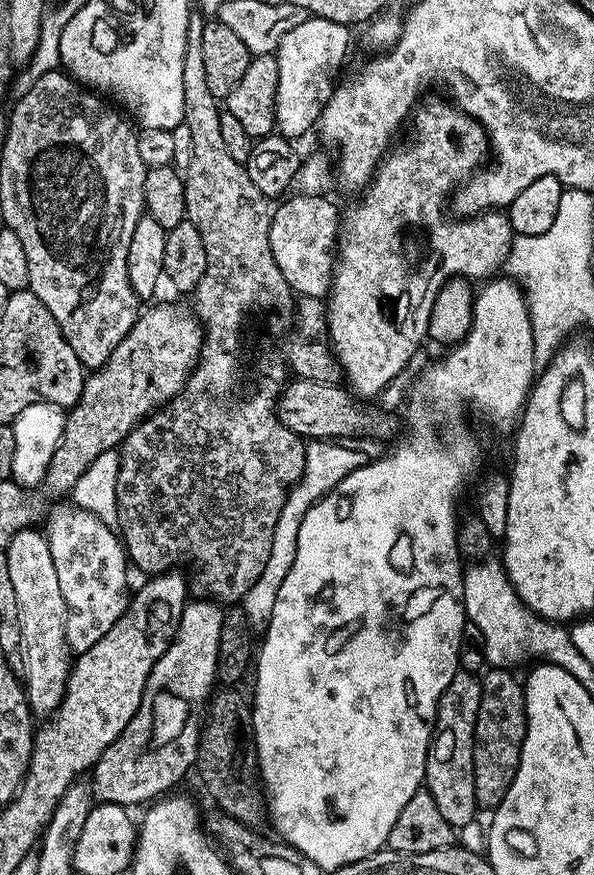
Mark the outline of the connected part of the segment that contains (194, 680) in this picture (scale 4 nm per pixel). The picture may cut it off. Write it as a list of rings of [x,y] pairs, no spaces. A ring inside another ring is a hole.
[[[192,598],[182,610],[182,618],[178,622],[178,630],[162,658],[154,662],[150,670],[150,678],[146,678],[146,690],[134,718],[118,734],[118,738],[98,758],[91,769],[90,787],[93,797],[101,804],[144,804],[155,801],[172,788],[184,775],[191,773],[196,766],[196,755],[199,754],[202,721],[206,716],[206,705],[217,687],[216,671],[218,670],[218,654],[222,638],[222,622],[225,609],[217,601],[207,598]]]

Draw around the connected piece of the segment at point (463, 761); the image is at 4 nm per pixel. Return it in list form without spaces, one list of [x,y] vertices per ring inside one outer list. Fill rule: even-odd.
[[[457,670],[454,678],[450,678],[450,686],[442,690],[442,698],[438,698],[436,707],[436,724],[428,747],[424,784],[437,803],[442,818],[446,818],[454,830],[466,826],[478,816],[474,794],[474,738],[481,702],[479,679],[471,672]]]

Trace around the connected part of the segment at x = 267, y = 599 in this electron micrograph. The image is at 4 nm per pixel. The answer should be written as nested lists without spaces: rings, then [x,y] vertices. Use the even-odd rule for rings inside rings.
[[[314,440],[305,447],[304,473],[300,475],[300,481],[288,491],[288,497],[282,506],[282,514],[278,514],[278,526],[274,526],[274,542],[270,546],[270,558],[266,562],[266,570],[262,570],[258,582],[250,586],[242,601],[246,618],[253,626],[267,625],[270,614],[274,614],[274,598],[278,598],[278,586],[282,586],[282,578],[286,578],[294,562],[298,526],[306,510],[317,500],[321,500],[334,486],[338,486],[338,482],[342,482],[346,474],[358,470],[366,463],[366,456],[363,456],[358,449],[347,448],[344,444],[347,443]]]

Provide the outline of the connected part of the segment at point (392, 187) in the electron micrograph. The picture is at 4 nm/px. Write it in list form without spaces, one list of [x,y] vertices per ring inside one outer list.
[[[430,100],[425,106],[421,106],[419,105],[415,109],[410,122],[410,125],[412,124],[412,138],[402,144],[397,143],[392,149],[388,150],[384,159],[377,164],[376,171],[373,172],[367,188],[363,189],[362,195],[359,197],[361,200],[357,204],[350,205],[348,209],[345,207],[342,212],[340,230],[334,249],[335,264],[332,286],[326,297],[326,319],[330,347],[339,367],[342,369],[342,376],[348,379],[348,382],[346,382],[347,387],[353,397],[356,398],[372,398],[368,396],[378,395],[411,362],[412,355],[420,348],[420,343],[429,339],[428,323],[430,322],[431,308],[434,306],[435,296],[439,294],[440,288],[449,279],[452,277],[473,278],[472,276],[491,277],[495,273],[492,271],[499,264],[501,267],[507,261],[508,252],[512,249],[514,233],[511,228],[511,222],[503,211],[489,210],[481,212],[479,216],[469,216],[467,218],[453,218],[446,211],[446,201],[455,191],[457,184],[463,183],[473,172],[479,169],[479,166],[483,163],[481,160],[484,154],[486,156],[489,151],[490,145],[484,127],[449,101],[445,100],[443,103],[440,100]]]

